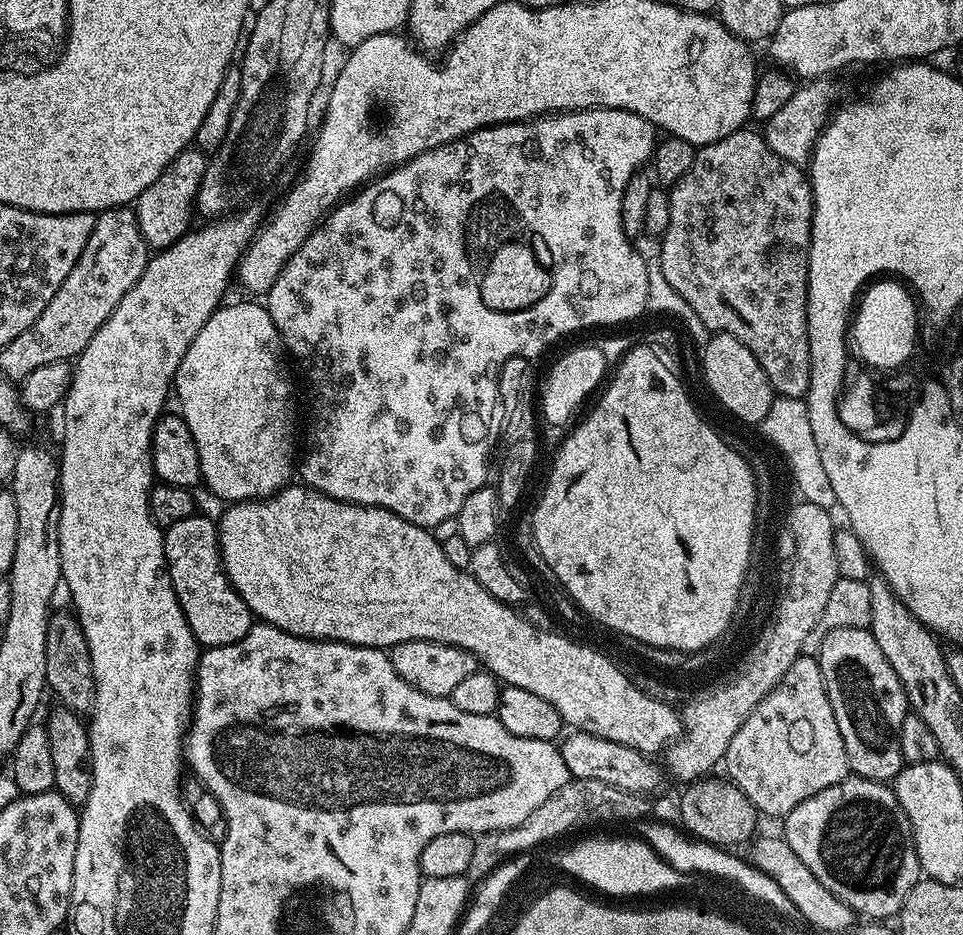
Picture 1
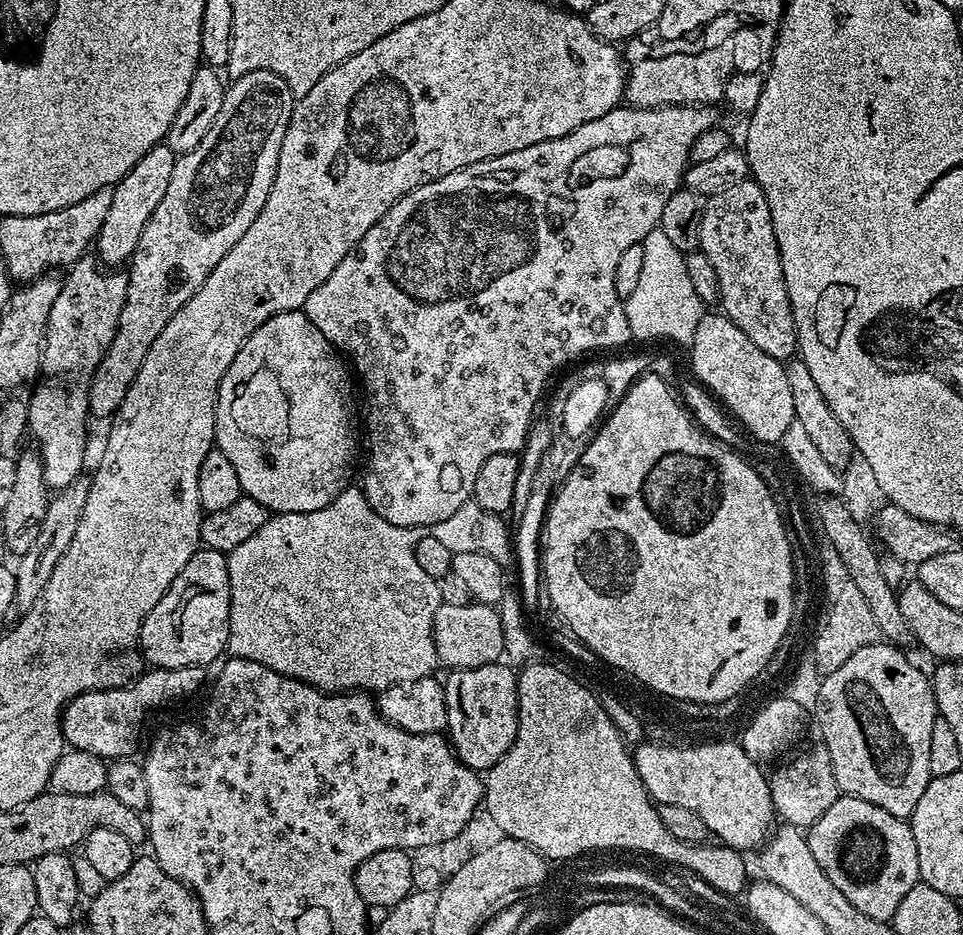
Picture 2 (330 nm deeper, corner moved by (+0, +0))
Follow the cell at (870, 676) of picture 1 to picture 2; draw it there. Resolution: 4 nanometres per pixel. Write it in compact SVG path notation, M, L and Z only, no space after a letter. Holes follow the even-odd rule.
M881 642L862 646L858 654L850 658L834 674L820 681L820 693L814 716L820 723L822 746L830 754L837 789L843 795L857 796L882 810L894 814L894 818L908 820L926 790L930 774L930 733L938 719L936 699L932 694L929 677L920 668L915 668L895 644Z

